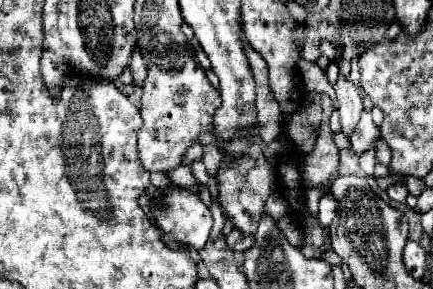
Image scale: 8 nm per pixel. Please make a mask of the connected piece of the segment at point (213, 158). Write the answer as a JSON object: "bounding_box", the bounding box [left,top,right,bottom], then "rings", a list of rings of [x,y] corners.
{"bounding_box":[201,144,223,176],"rings":[[[207,144],[207,146],[203,146],[203,158],[201,158],[201,160],[203,160],[209,176],[215,176],[217,168],[219,168],[221,162],[223,162],[223,154],[221,154],[221,150],[219,150],[217,146]]]}

